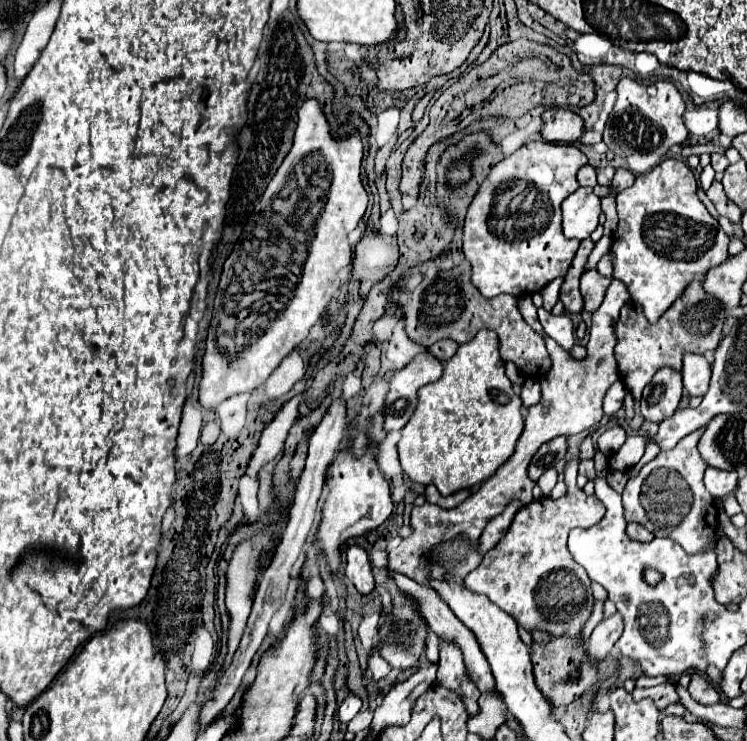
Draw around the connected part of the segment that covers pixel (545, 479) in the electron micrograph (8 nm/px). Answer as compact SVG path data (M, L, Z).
M547 469L547 471L541 475L541 479L537 481L537 485L539 485L541 491L543 491L543 497L549 497L549 495L551 495L551 489L555 487L555 483L557 483L557 471L555 471L555 469Z

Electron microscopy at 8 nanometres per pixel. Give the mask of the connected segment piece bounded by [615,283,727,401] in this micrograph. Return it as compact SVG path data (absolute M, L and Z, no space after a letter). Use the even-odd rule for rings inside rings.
M691 283L681 293L681 297L677 297L677 301L659 317L657 323L649 323L641 307L635 301L629 301L621 309L621 319L615 325L615 357L619 363L621 381L625 383L627 391L639 401L643 387L663 365L681 369L683 353L705 353L709 349L715 349L723 339L725 317L725 307L719 299L703 289L703 283Z

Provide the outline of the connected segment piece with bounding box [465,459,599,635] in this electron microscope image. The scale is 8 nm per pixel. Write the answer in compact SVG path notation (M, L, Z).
M571 459L565 463L565 483L567 483L567 495L561 499L537 499L529 503L525 509L517 513L513 519L507 535L489 551L483 555L483 561L477 569L473 569L465 577L467 589L473 589L475 593L483 593L493 601L497 607L501 607L505 613L517 619L519 625L523 625L527 631L533 629L545 629L553 635L565 635L565 633L579 633L585 621L589 619L593 611L593 595L591 595L591 579L581 569L579 563L571 557L567 549L567 535L575 527L593 527L599 523L599 499L595 495L585 495L577 487L577 467L579 459Z

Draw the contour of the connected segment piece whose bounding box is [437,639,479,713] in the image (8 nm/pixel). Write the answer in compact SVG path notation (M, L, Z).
M439 641L439 669L437 683L461 693L465 697L465 705L469 713L477 711L477 693L479 689L467 679L463 653L455 641Z

